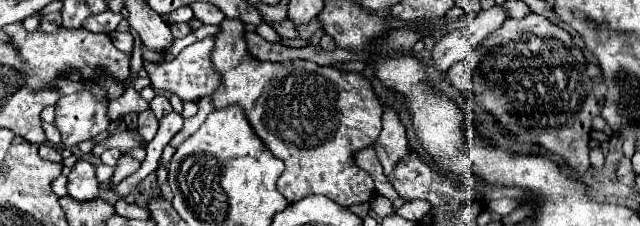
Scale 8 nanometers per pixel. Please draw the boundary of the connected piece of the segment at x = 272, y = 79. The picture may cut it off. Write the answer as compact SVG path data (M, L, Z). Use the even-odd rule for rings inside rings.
M223 19L219 23L211 61L221 75L221 85L211 95L213 107L239 105L245 111L255 135L285 163L277 189L289 203L313 193L325 195L343 207L371 201L375 195L373 179L355 165L353 155L377 141L383 111L371 83L361 73L345 73L303 59L285 63L259 61L247 51L245 23L241 19Z

